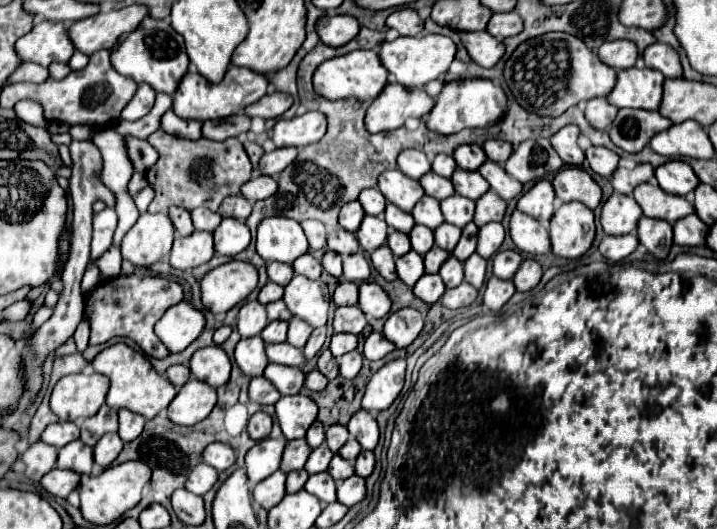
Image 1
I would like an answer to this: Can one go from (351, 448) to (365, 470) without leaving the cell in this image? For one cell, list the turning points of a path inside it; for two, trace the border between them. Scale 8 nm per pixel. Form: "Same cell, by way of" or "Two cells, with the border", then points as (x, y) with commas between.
Two cells, with the border (354, 464), (356, 458), (359, 456), (359, 453), (362, 450)

